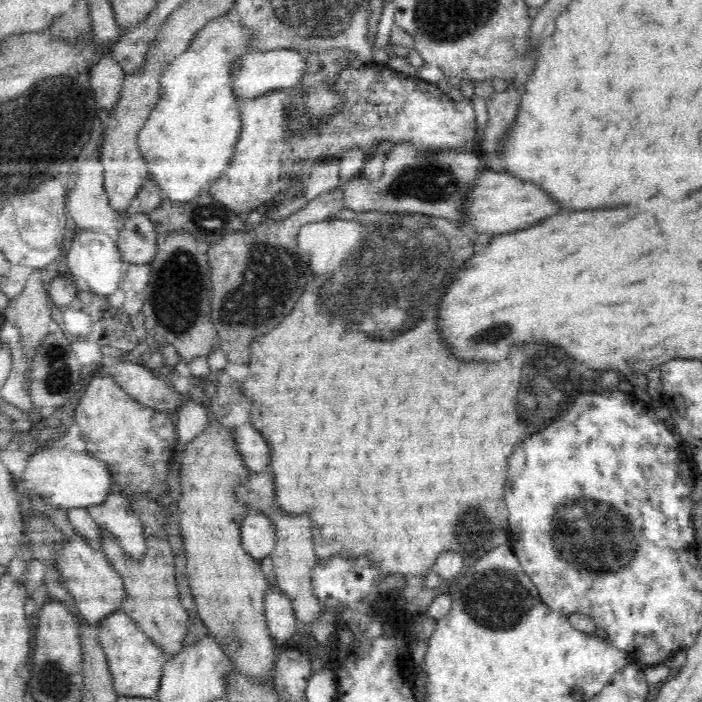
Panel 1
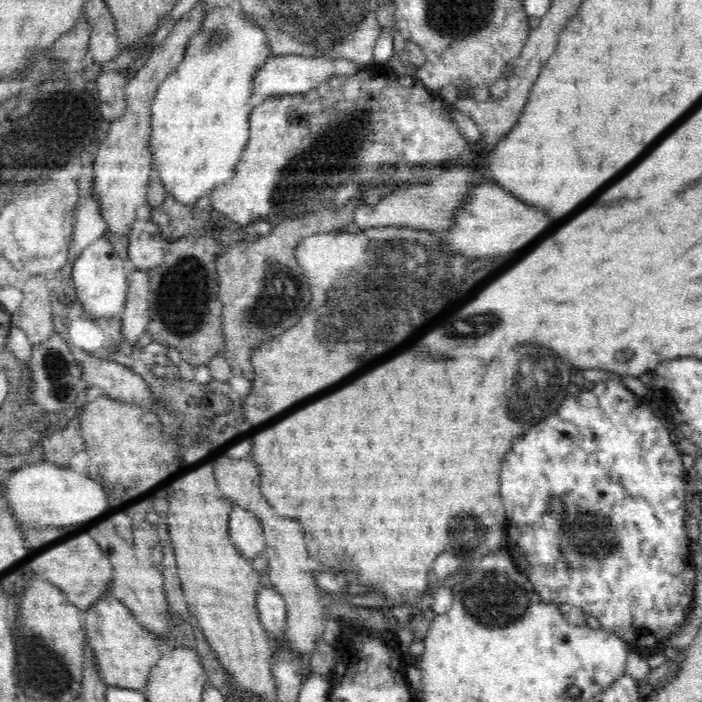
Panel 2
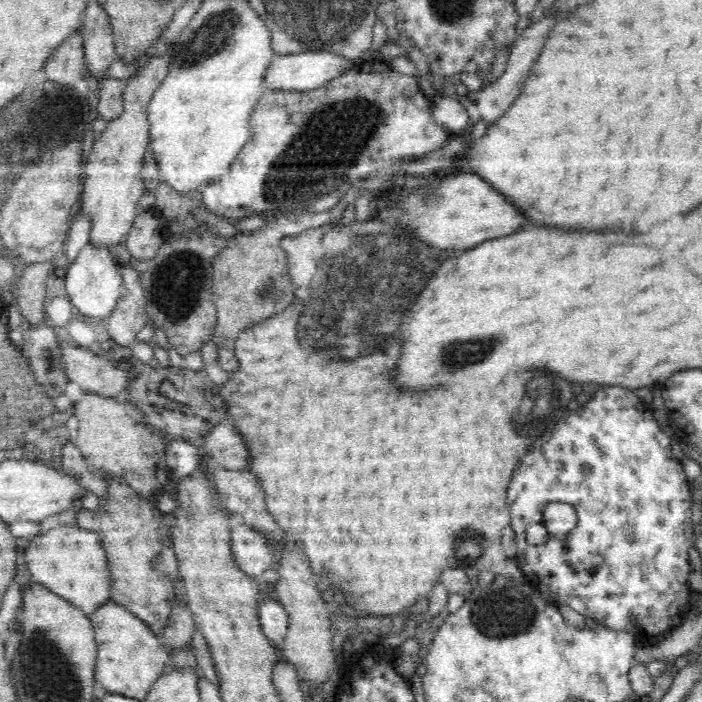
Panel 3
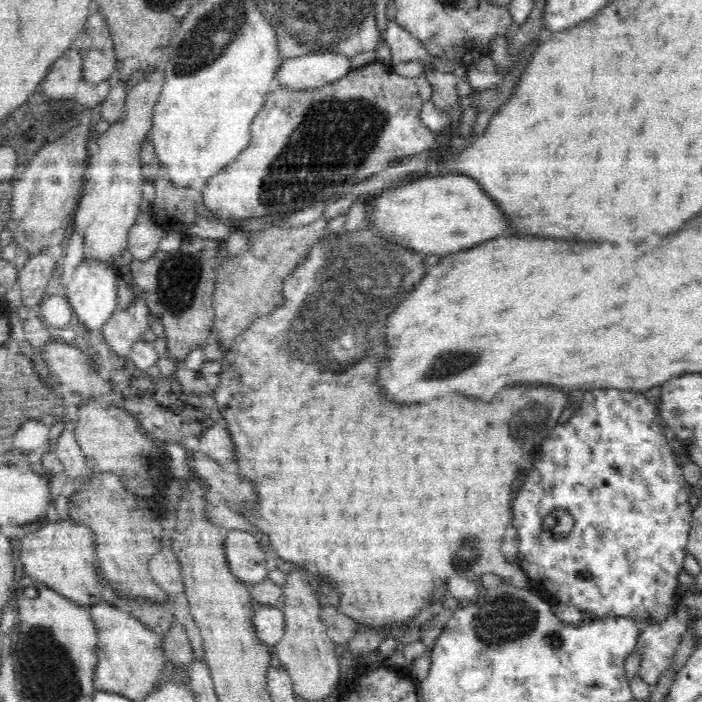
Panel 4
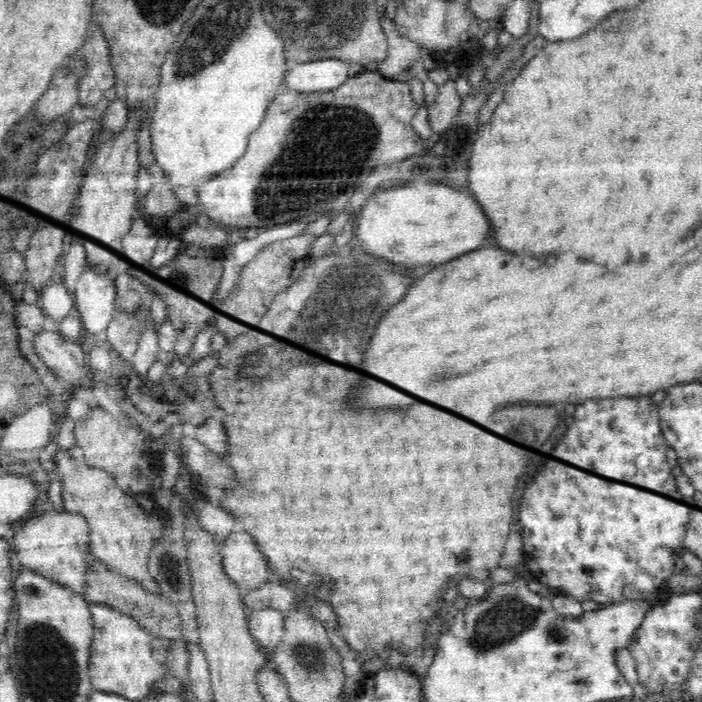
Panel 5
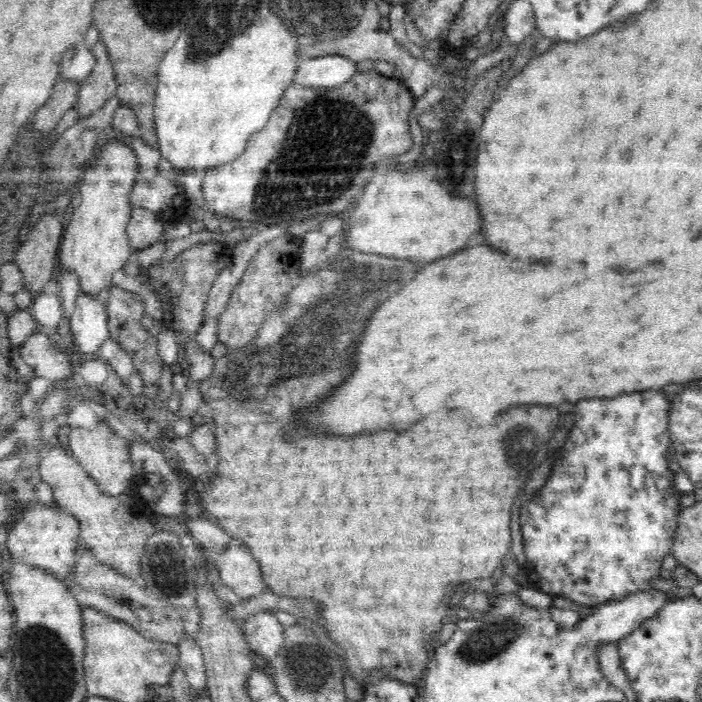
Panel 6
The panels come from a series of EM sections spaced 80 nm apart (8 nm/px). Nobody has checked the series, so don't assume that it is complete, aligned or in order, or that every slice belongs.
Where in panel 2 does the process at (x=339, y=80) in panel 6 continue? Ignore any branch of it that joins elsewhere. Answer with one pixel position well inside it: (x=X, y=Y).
(x=291, y=74)

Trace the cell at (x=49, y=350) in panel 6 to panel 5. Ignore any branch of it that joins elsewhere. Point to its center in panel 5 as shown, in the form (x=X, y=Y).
(x=67, y=360)

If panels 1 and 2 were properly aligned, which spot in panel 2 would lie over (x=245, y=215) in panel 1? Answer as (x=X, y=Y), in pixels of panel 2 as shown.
(x=250, y=223)

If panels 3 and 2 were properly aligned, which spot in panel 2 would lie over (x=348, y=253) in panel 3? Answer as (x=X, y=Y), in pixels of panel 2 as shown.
(x=357, y=266)

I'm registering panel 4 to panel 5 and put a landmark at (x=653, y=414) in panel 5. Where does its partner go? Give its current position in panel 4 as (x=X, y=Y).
(x=656, y=408)

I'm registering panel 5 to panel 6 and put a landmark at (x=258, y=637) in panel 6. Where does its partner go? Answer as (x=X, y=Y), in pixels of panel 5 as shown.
(x=259, y=635)

